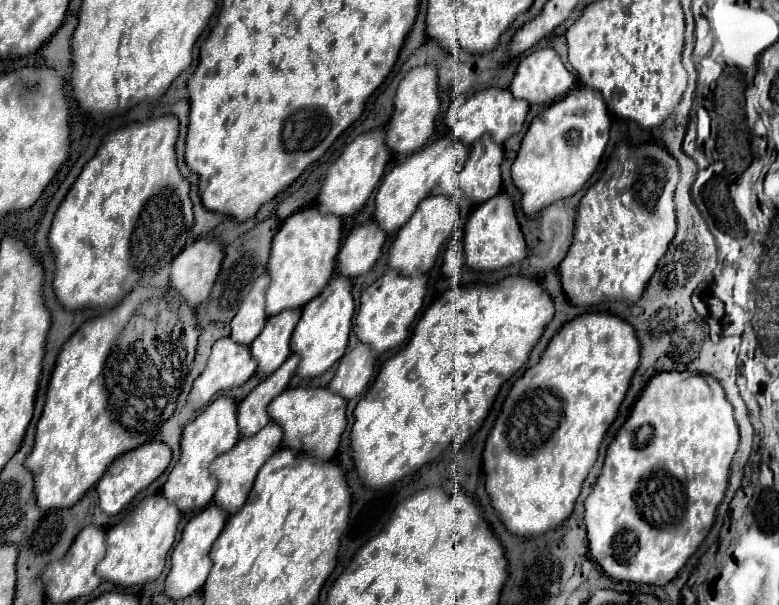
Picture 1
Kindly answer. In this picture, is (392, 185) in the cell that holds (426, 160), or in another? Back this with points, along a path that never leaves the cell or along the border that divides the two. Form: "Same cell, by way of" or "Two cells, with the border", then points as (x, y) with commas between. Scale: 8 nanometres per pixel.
Same cell, by way of (405, 173)

